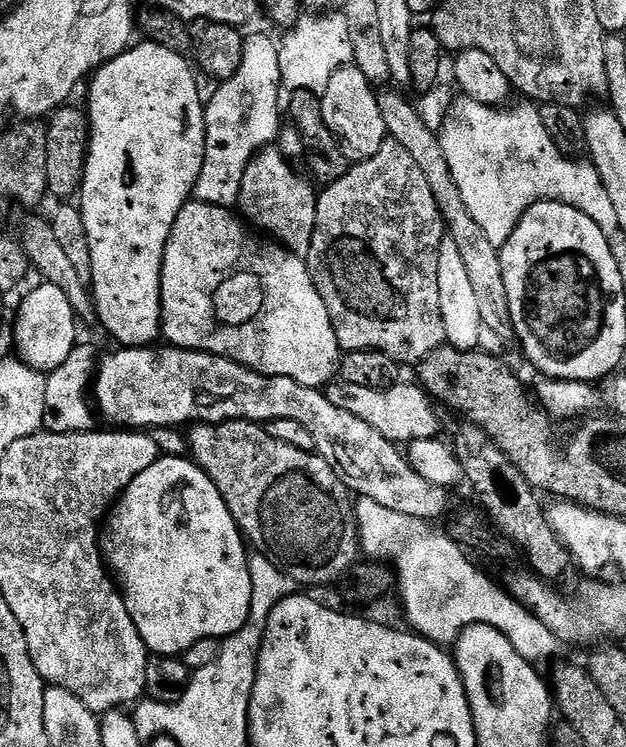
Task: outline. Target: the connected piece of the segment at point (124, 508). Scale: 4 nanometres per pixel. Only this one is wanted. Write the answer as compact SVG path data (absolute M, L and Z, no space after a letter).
M161 455L159 460L154 462L126 490L121 494L111 509L110 518L105 519L100 534L100 551L104 557L104 563L110 569L111 575L118 581L118 587L126 602L126 610L130 610L130 618L134 618L134 626L138 626L138 634L142 634L142 642L146 642L149 653L157 656L180 656L194 642L202 642L202 638L214 638L220 640L233 636L242 626L248 623L250 606L252 605L252 587L250 586L250 570L248 569L249 549L246 547L245 537L240 527L234 522L218 486L209 476L202 471L195 462L184 456Z

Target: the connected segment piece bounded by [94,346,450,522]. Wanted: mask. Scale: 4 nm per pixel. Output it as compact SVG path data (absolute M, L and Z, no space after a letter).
M149 346L146 348L125 348L121 347L120 352L112 352L108 357L99 361L98 367L94 373L94 400L104 411L104 416L108 420L113 420L113 425L119 426L124 430L155 430L157 428L176 428L180 424L191 425L193 422L202 424L221 424L224 420L251 420L253 422L267 422L269 420L277 420L278 418L290 418L308 431L314 437L314 446L320 457L328 463L334 470L334 474L338 474L340 483L348 487L349 493L355 494L357 497L365 496L374 502L378 502L378 506L386 506L386 510L394 510L398 514L406 514L415 520L427 520L436 522L436 519L443 514L448 508L449 489L434 486L434 482L426 482L426 478L422 478L422 474L418 474L418 470L414 470L414 466L410 466L407 455L391 440L382 438L382 434L378 434L378 430L374 430L374 426L370 426L370 422L362 422L362 418L354 418L354 414L349 414L347 410L338 410L338 406L334 406L327 398L327 395L319 388L311 388L310 386L302 386L302 382L294 382L294 378L282 378L281 376L267 376L261 372L255 372L252 368L242 366L238 362L228 359L226 356L215 356L209 352L195 352L194 350L186 350L185 348L173 348L171 346Z

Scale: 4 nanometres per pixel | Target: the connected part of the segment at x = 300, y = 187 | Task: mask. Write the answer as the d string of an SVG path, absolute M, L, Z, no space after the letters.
M274 146L261 149L247 164L239 191L239 211L259 231L270 235L296 256L306 258L317 218L317 189L305 177L296 174L282 151Z

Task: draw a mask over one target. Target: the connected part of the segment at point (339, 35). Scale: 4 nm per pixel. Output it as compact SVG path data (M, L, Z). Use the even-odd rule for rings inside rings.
M330 10L318 15L305 13L283 36L277 45L279 76L281 87L287 91L304 89L321 96L334 71L349 67L354 62L350 30L347 29L346 18L341 11Z

